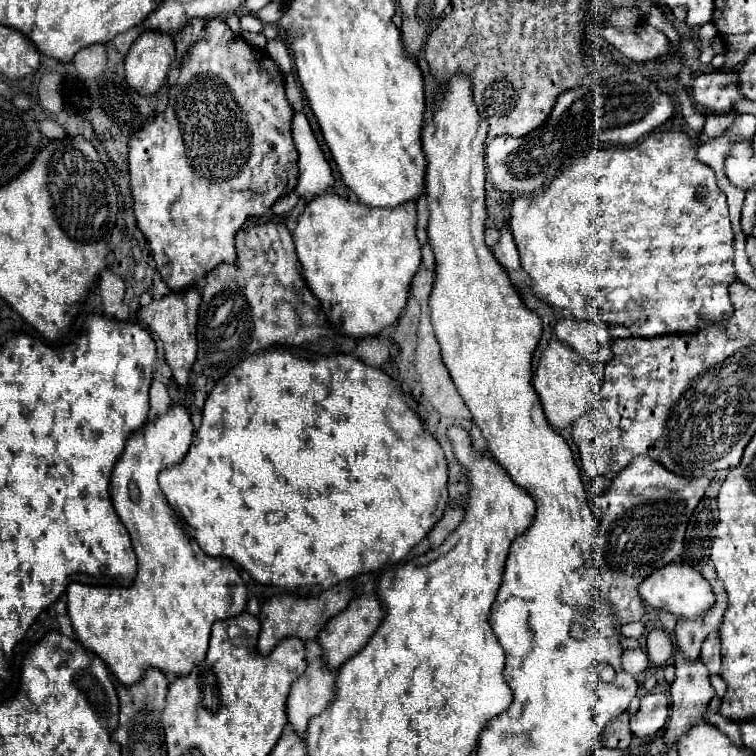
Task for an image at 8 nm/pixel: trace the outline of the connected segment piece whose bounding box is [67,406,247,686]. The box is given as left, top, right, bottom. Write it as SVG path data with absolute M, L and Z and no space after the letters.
M171 406L165 416L149 420L127 440L123 456L115 464L111 476L111 498L115 512L121 516L121 522L125 522L125 528L133 540L133 550L139 562L139 572L133 586L87 586L73 582L67 588L67 612L75 638L87 650L95 652L107 664L111 674L117 676L117 682L125 686L137 684L149 668L173 676L187 676L199 662L205 660L213 622L239 616L247 606L247 588L231 560L207 556L199 544L187 536L157 484L157 476L163 468L175 466L183 460L191 446L191 438L193 424L189 412L183 406Z

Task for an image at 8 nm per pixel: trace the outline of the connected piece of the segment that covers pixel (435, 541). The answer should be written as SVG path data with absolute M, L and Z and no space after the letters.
M453 508L449 510L447 514L443 514L443 518L435 524L435 528L431 530L429 534L429 542L431 542L431 548L437 548L455 528L457 524L463 520L463 508Z

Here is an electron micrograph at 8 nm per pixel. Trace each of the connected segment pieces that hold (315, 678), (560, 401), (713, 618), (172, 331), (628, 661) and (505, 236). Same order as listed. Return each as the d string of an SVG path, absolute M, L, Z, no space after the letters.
M317 656L307 664L305 674L291 686L287 698L287 716L291 728L303 736L309 718L317 716L335 698L335 672L323 668L323 658Z
M551 340L551 344L543 352L537 372L533 376L533 386L541 398L545 416L547 416L549 424L557 430L569 428L577 418L581 418L585 412L589 412L597 406L599 392L601 392L599 382L601 382L601 378L587 364L587 360L583 360L583 356L579 356L569 346L563 346L557 340Z
M719 580L713 582L713 592L715 592L715 604L705 612L705 616L699 616L695 620L679 620L675 626L675 638L677 638L677 648L689 658L697 660L701 652L703 640L721 626L723 614L727 610L727 594L725 588Z
M189 288L185 292L179 292L179 294L169 294L161 300L153 300L149 306L141 308L139 310L139 320L149 328L153 330L159 340L163 342L165 346L165 362L169 364L171 368L171 374L173 374L173 380L179 388L185 388L189 384L189 370L195 362L195 352L197 352L197 314L199 314L199 302L201 302L201 296L195 288Z
M627 648L623 652L623 670L629 672L633 678L643 678L649 668L649 658L641 648Z
M507 226L501 228L501 240L495 244L495 258L507 270L519 270L521 268L519 252L517 252L517 246L515 246L513 236L511 236L511 232L509 232Z

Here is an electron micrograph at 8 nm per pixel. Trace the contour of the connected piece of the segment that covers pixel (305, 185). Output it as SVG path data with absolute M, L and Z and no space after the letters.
M303 112L293 116L293 140L299 150L299 182L295 192L299 196L325 194L333 186L331 166L319 148L309 120Z

